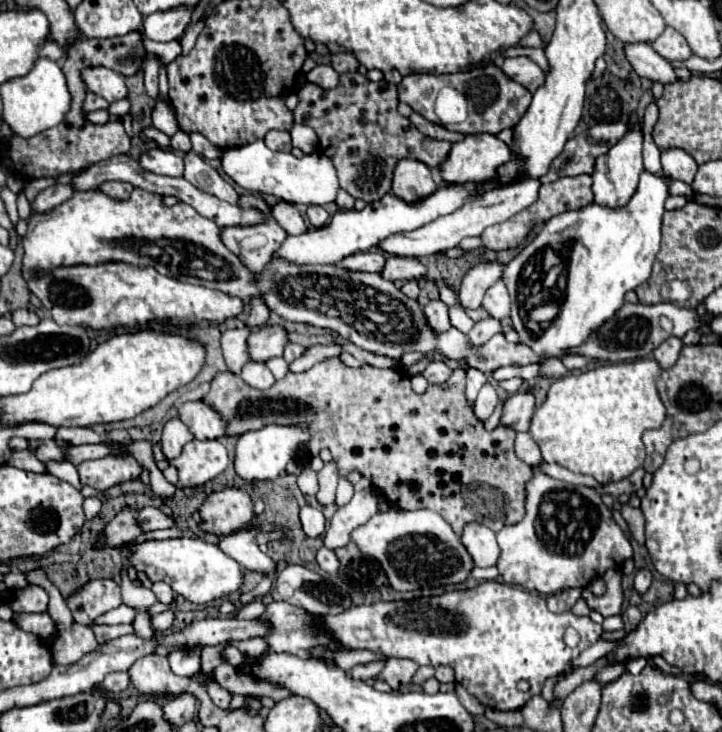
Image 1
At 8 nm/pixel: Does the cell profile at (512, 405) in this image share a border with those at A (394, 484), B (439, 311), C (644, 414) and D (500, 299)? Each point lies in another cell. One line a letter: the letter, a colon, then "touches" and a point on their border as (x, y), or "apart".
A: touches (509, 426)
B: apart
C: touches (531, 419)
D: apart

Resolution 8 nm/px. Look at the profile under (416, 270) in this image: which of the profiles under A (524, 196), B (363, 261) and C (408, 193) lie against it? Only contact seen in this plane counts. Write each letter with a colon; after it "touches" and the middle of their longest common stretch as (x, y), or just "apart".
A: touches (403, 256)
B: touches (384, 264)
C: apart

